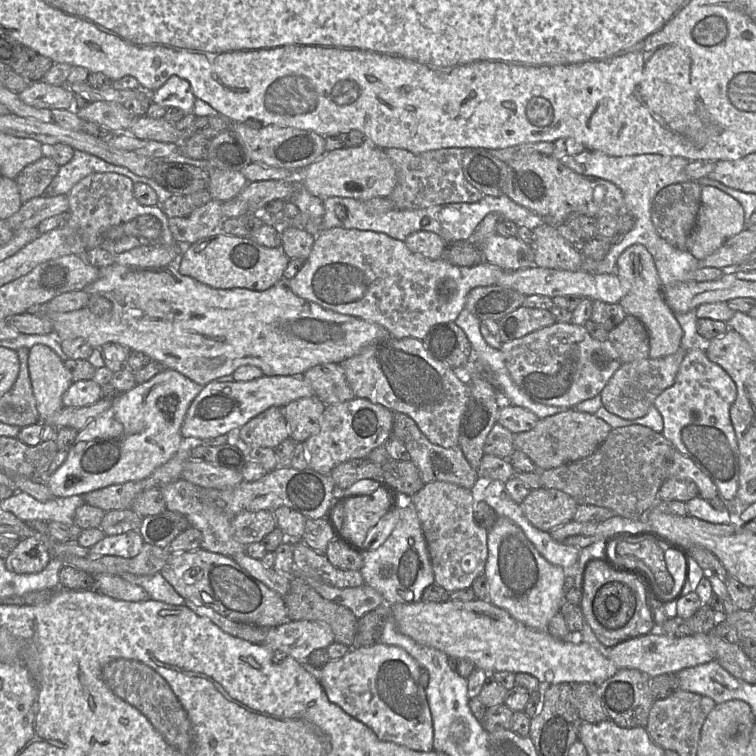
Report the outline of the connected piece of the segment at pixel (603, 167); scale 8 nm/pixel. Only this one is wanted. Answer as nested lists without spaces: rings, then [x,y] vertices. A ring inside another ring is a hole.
[[[586,148],[581,153],[565,156],[560,161],[579,174],[605,179],[616,184],[624,194],[625,211],[631,213],[635,218],[633,229],[625,235],[623,241],[611,246],[606,257],[598,263],[594,273],[616,274],[619,256],[634,244],[644,245],[655,258],[655,246],[660,236],[651,219],[653,199],[666,186],[690,181],[685,174],[685,167],[689,161],[682,157],[661,154],[611,156],[599,150]]]

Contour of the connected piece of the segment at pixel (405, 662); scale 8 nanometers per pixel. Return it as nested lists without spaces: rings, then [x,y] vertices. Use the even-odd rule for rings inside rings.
[[[378,642],[368,647],[352,646],[343,657],[328,661],[321,668],[319,682],[329,701],[369,727],[379,740],[430,752],[433,750],[433,721],[425,688],[420,683],[420,672],[421,666],[405,649]]]

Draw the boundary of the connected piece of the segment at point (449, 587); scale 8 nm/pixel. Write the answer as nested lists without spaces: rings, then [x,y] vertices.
[[[431,482],[424,484],[419,492],[406,500],[414,506],[419,518],[427,544],[434,582],[449,593],[471,587],[474,579],[484,574],[488,558],[488,530],[478,526],[474,520],[474,498],[471,491],[449,482]]]

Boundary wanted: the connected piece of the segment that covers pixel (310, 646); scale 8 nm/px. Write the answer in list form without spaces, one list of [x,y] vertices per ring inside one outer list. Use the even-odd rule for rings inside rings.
[[[298,620],[298,621],[286,621],[285,623],[279,626],[269,628],[265,640],[262,643],[255,643],[255,644],[260,644],[272,650],[283,652],[299,662],[299,661],[307,661],[307,657],[311,654],[313,650],[321,648],[326,649],[333,642],[334,642],[334,634],[331,628],[327,624],[323,622]]]

